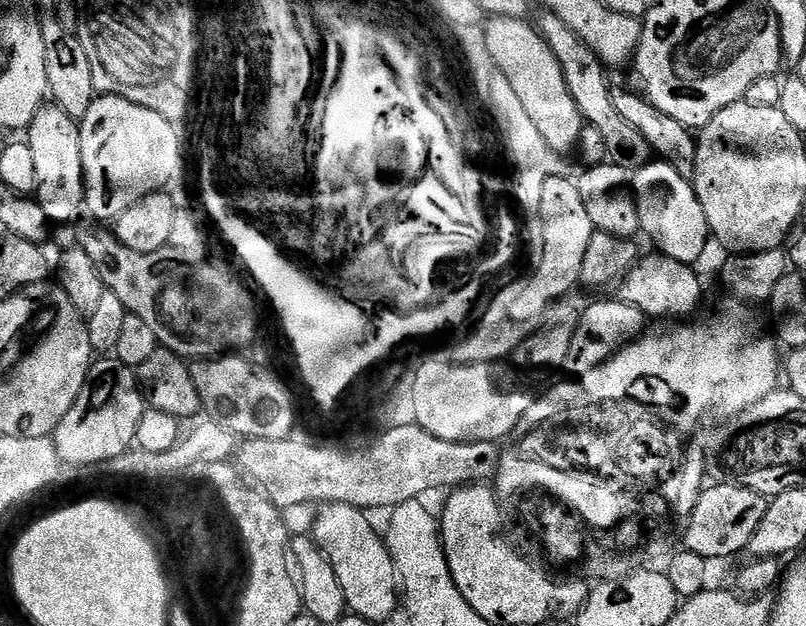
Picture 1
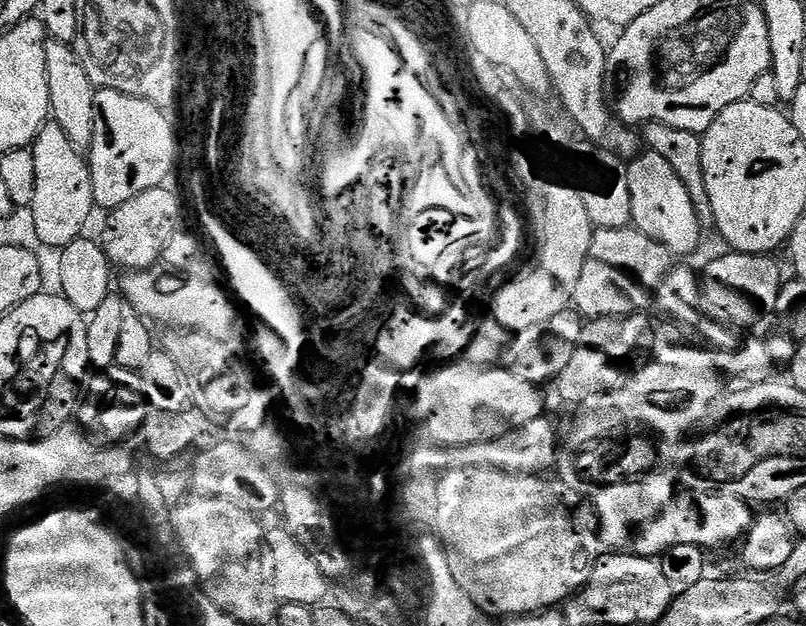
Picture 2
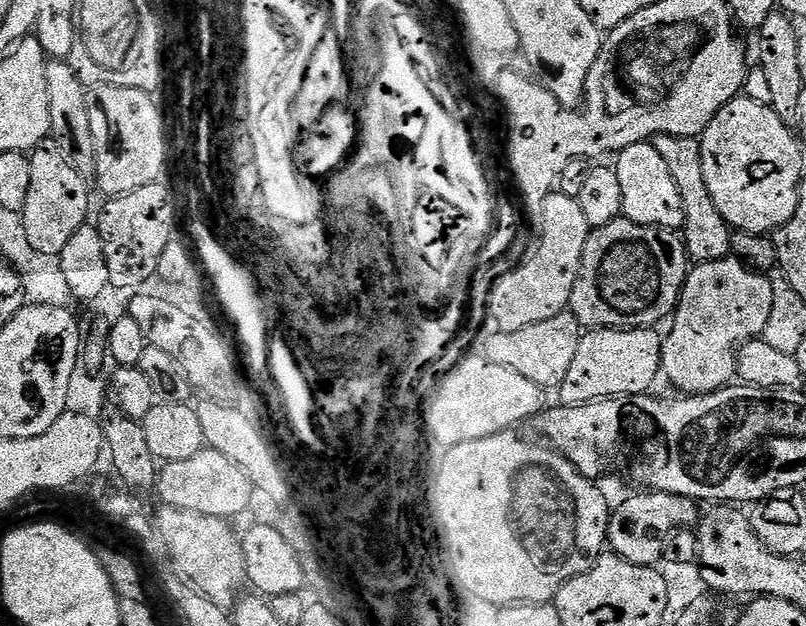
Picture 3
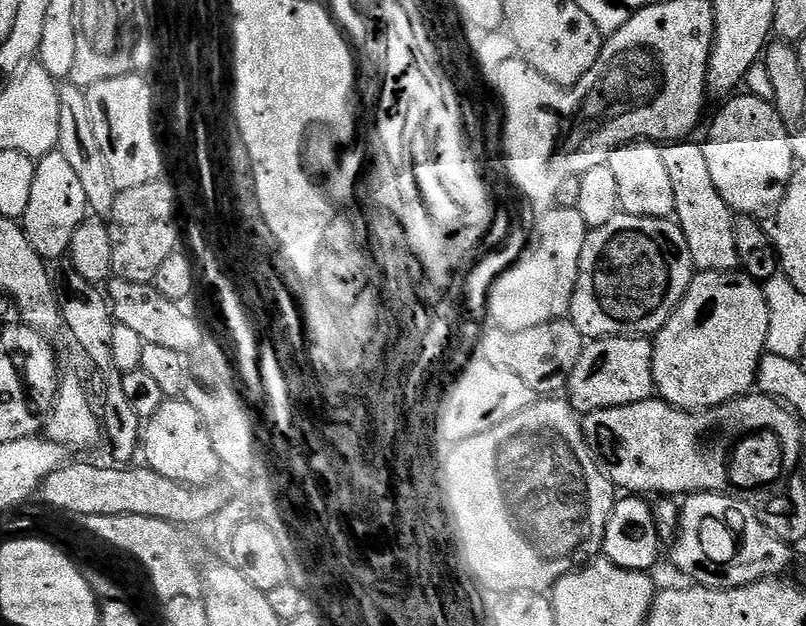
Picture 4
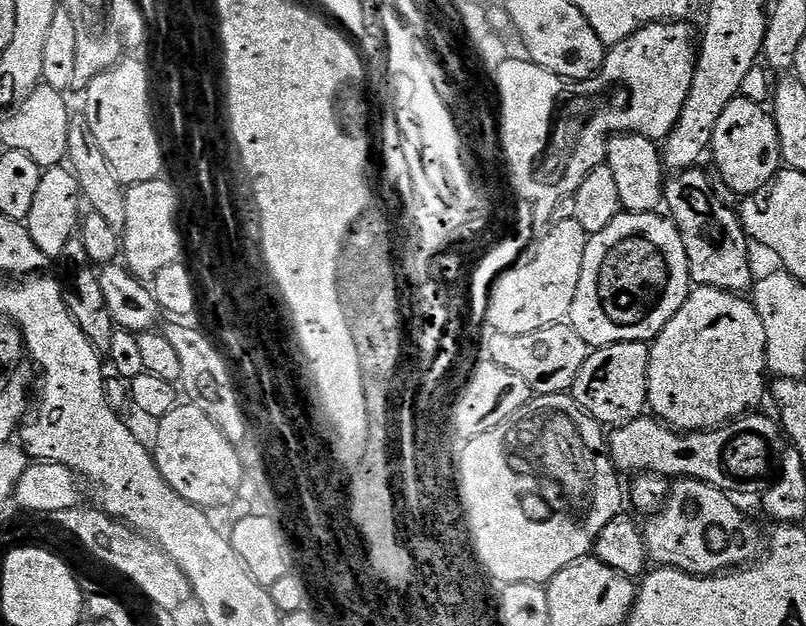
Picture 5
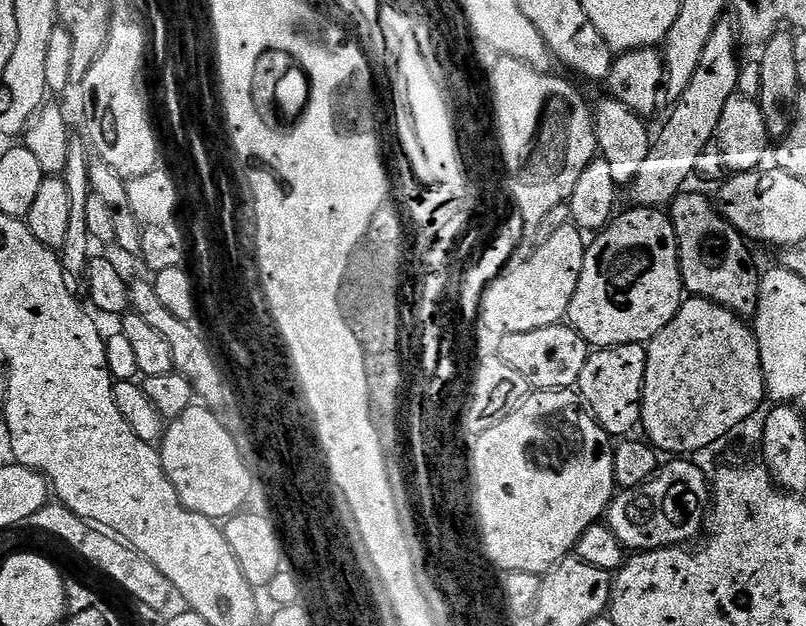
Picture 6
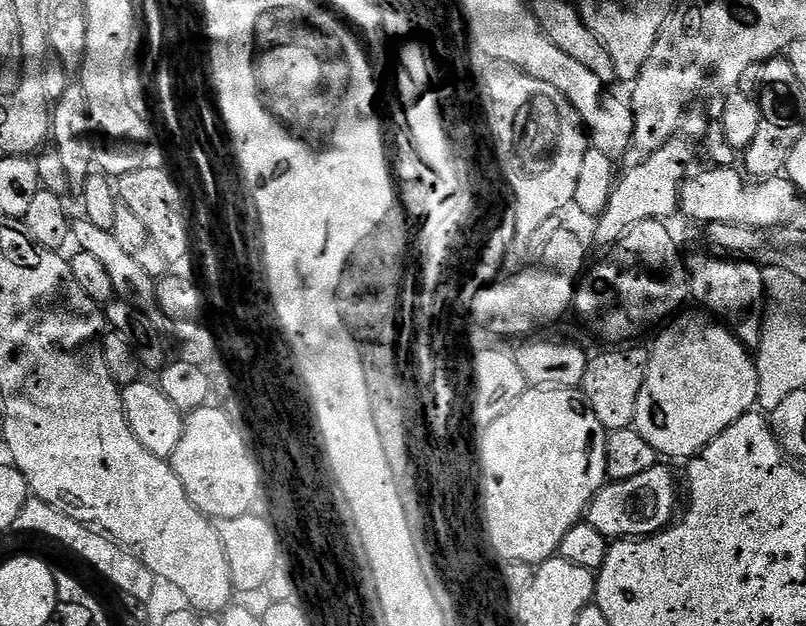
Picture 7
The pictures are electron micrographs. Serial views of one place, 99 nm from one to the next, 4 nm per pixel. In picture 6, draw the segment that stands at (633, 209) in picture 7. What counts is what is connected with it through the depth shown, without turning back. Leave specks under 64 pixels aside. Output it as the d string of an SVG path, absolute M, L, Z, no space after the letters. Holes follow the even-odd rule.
M725 18L719 20L716 23L716 29L712 31L710 36L710 42L706 42L706 50L702 50L702 58L698 62L698 70L694 70L694 78L690 78L690 86L686 86L686 90L680 95L675 97L674 103L676 104L672 108L672 113L668 116L668 121L660 128L660 133L655 133L654 139L652 141L652 148L646 154L646 162L642 164L642 170L638 172L638 178L630 185L630 192L637 205L641 208L659 208L663 209L665 206L671 205L672 201L680 195L682 189L685 187L684 184L692 176L692 171L700 164L700 155L708 148L708 143L715 141L717 139L718 133L720 131L720 119L722 118L722 110L726 110L726 102L730 102L732 96L737 95L738 89L736 88L740 84L740 52L736 49L736 44L738 45L738 29L731 19Z

